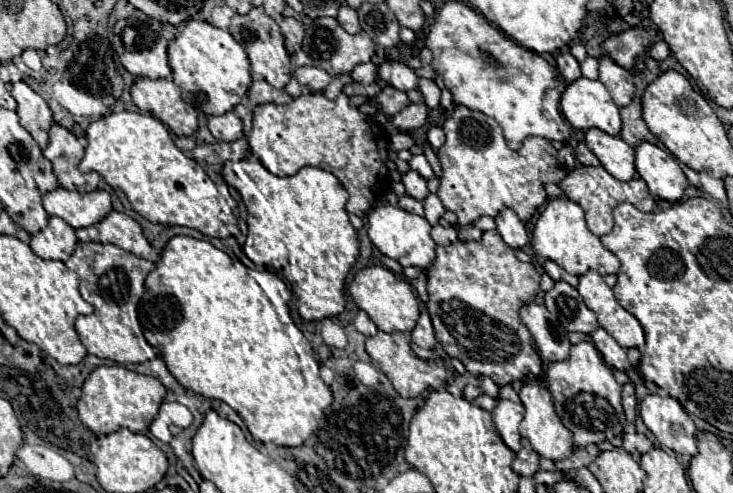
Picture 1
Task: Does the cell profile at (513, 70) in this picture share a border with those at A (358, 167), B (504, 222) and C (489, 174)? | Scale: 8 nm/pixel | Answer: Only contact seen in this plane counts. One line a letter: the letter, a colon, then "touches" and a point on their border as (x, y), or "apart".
A: apart
B: apart
C: touches (501, 127)

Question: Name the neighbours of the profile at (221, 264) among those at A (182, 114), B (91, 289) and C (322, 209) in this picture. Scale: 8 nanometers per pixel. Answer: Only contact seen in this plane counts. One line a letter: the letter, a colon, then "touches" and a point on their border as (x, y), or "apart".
A: apart
B: touches (138, 304)
C: touches (286, 283)

